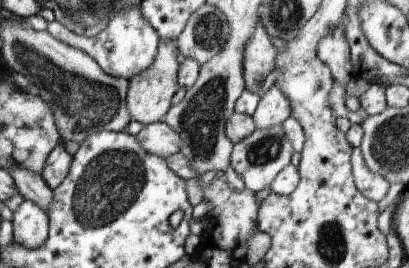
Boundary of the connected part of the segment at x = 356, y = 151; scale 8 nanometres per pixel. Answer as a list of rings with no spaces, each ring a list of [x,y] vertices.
[[[354,146],[351,155],[351,173],[353,182],[359,191],[363,191],[363,195],[367,195],[367,199],[375,202],[383,200],[390,188],[387,179],[383,179],[377,173],[371,173],[365,165],[361,146]]]

